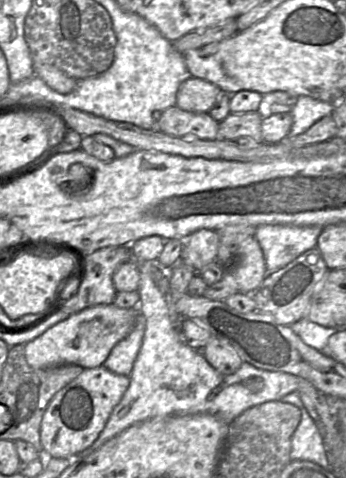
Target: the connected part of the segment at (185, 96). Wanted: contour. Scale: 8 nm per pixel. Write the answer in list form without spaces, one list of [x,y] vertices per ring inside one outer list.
[[[191,76],[180,84],[176,106],[188,112],[208,113],[222,93],[217,85]]]

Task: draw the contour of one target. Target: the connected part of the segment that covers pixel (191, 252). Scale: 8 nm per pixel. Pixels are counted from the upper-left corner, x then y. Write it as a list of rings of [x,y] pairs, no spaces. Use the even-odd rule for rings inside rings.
[[[205,228],[199,229],[184,241],[180,261],[199,272],[216,260],[219,242],[217,231]]]

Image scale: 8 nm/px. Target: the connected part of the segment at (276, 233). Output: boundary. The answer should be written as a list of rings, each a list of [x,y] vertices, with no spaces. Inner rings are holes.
[[[261,225],[255,237],[263,250],[267,274],[293,261],[305,251],[317,247],[324,227],[293,225]]]

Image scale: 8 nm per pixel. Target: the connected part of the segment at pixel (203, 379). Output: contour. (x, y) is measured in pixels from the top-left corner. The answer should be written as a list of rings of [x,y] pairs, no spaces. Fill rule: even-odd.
[[[140,266],[138,292],[140,295],[138,313],[145,317],[146,325],[142,345],[129,376],[130,385],[120,402],[114,407],[98,438],[91,446],[75,455],[74,458],[89,456],[123,430],[147,419],[169,415],[209,413],[218,416],[229,424],[238,415],[252,406],[267,401],[281,400],[283,396],[297,391],[299,384],[297,375],[282,371],[260,369],[245,361],[233,374],[224,375],[217,371],[209,364],[201,351],[194,350],[185,342],[182,333],[175,327],[174,320],[169,315],[169,303],[165,294],[154,281],[151,272],[142,269],[142,266]],[[247,381],[261,382],[263,387],[257,392],[252,392],[246,387]]]

